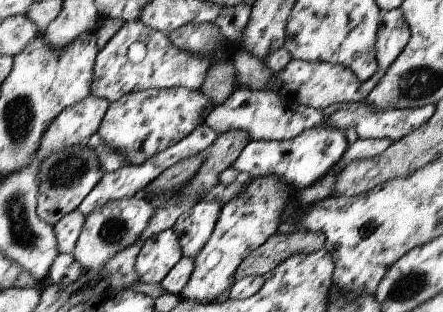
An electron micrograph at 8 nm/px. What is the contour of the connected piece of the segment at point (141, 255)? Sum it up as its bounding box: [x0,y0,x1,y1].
[135,229,182,282]

